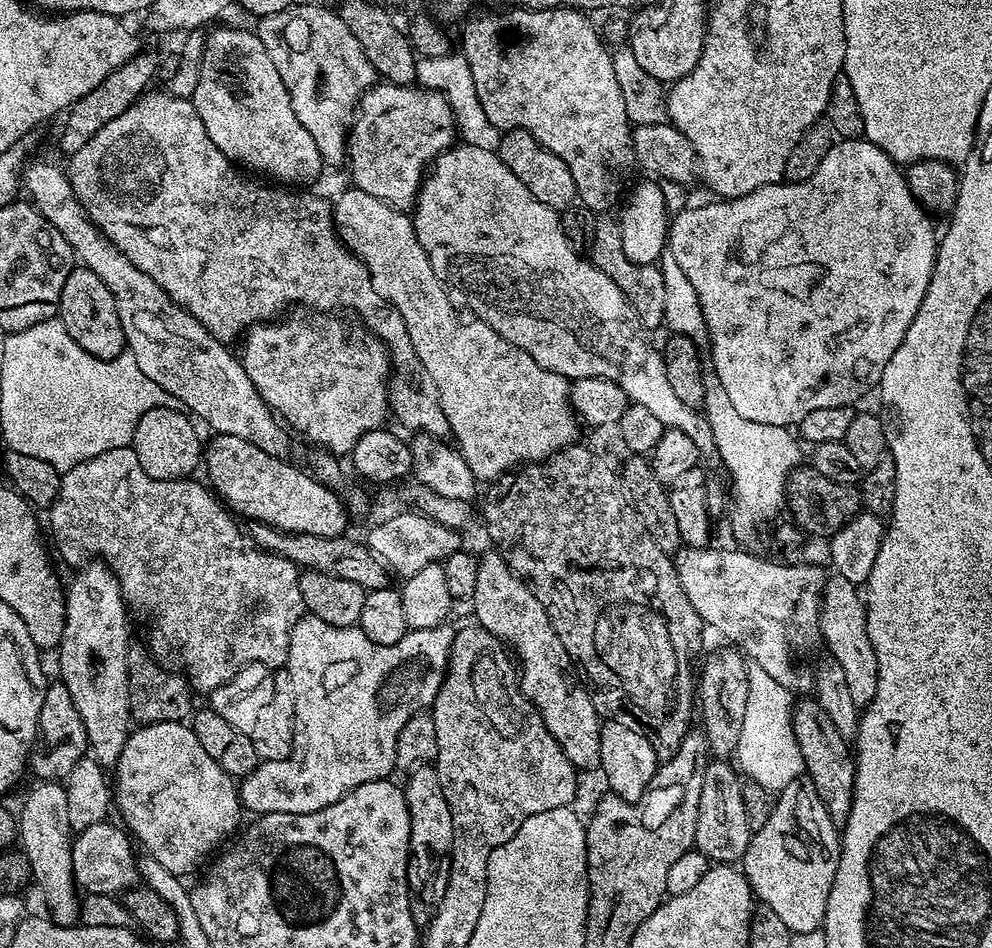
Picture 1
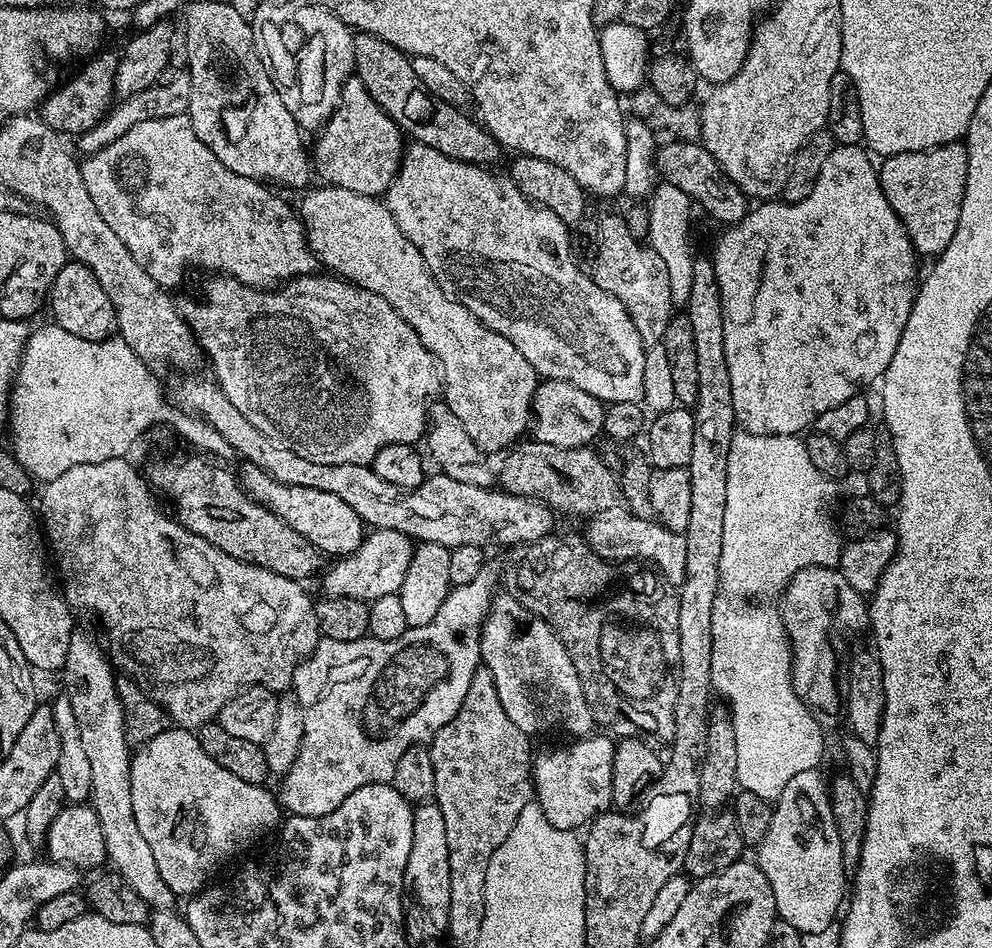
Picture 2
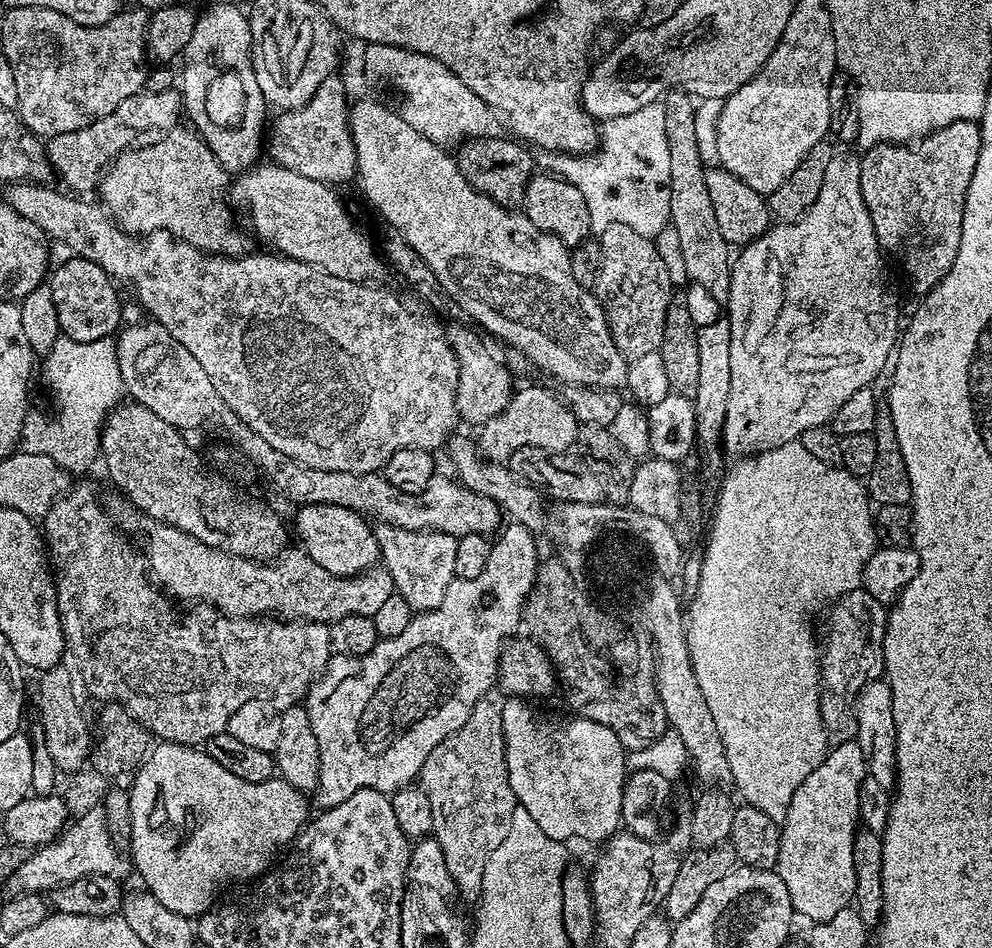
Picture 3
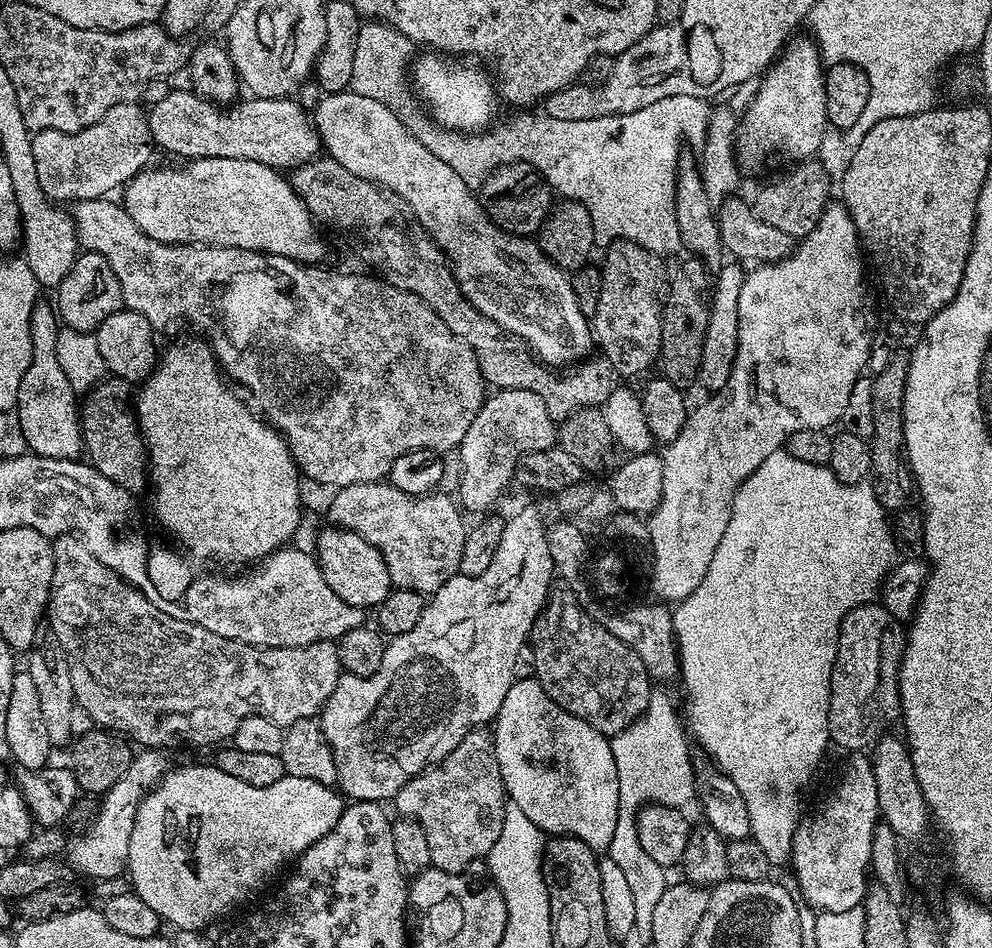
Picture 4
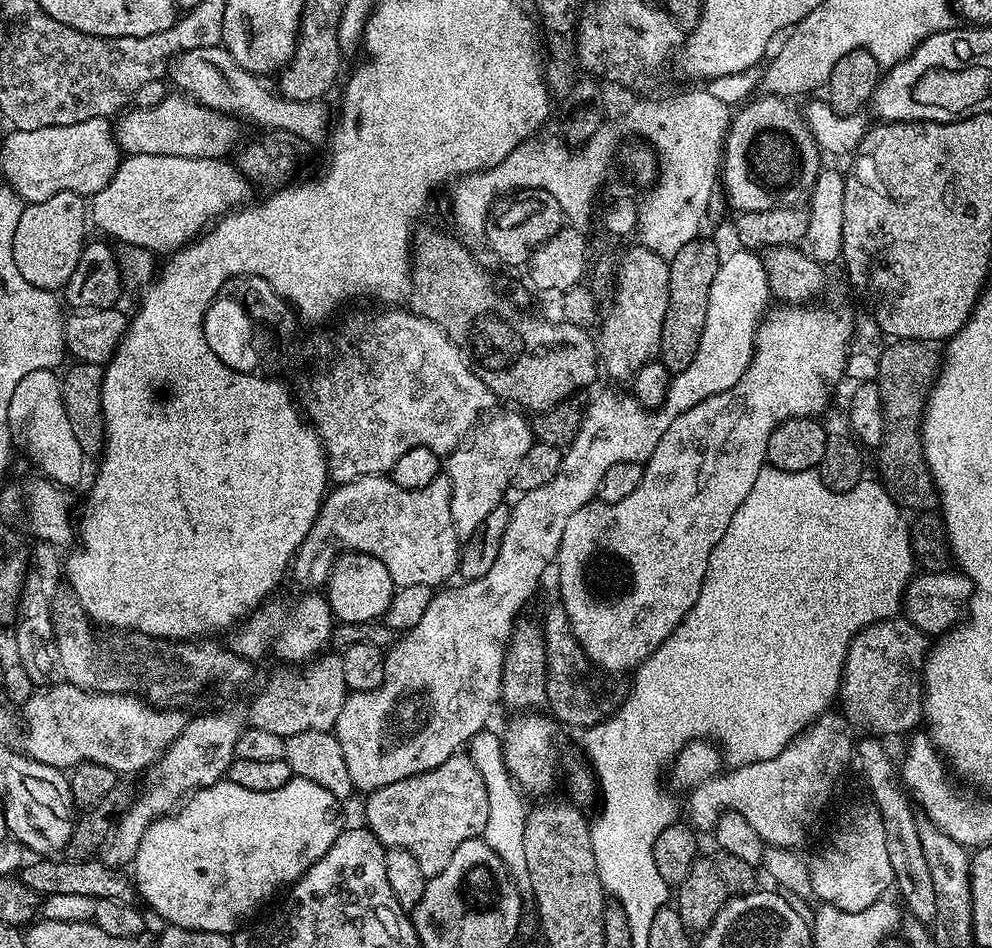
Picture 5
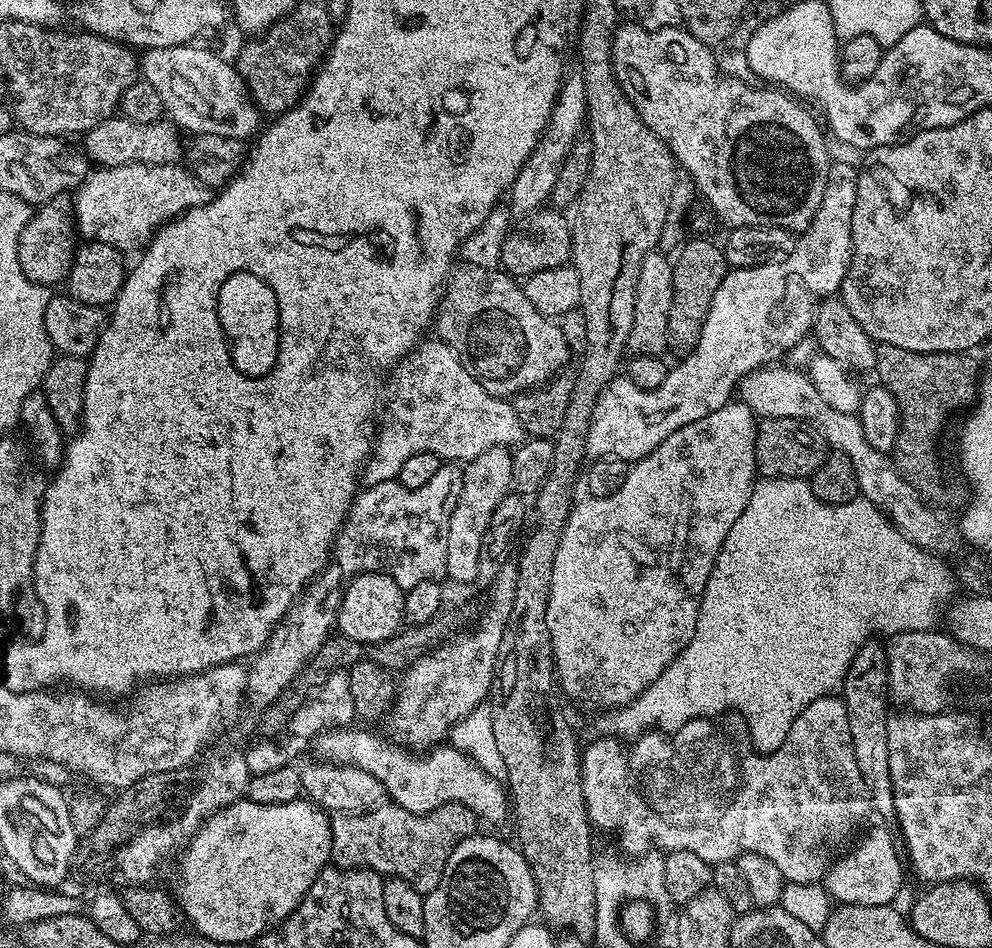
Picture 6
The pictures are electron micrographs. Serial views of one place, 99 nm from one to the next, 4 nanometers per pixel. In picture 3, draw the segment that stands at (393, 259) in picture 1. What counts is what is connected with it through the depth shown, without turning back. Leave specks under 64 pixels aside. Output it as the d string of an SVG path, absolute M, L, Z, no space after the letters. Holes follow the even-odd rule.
M260 162L248 171L241 172L234 180L234 196L248 207L248 220L252 228L268 244L273 244L275 251L281 256L289 256L291 260L306 262L310 266L320 268L326 274L334 274L334 278L346 278L359 284L376 282L381 278L386 264L381 253L372 245L372 240L352 221L346 205L340 201L335 187L329 186L323 180L302 178L289 168L281 168L275 162ZM475 327L472 328L451 329L448 332L448 340L452 343L460 367L456 395L456 411L459 419L469 420L470 423L476 424L475 426L483 426L486 421L493 420L499 412L503 412L504 407L511 402L514 373L502 356L500 360L499 354L487 344L489 341Z

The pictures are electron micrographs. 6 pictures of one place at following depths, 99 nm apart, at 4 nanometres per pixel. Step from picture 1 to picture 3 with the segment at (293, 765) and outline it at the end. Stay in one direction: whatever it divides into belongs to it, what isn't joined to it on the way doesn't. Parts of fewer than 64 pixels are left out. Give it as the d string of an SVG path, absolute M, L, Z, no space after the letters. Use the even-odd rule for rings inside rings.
M515 522L509 524L508 529L505 527L503 531L495 537L492 549L490 550L490 559L486 562L486 570L482 570L482 574L478 574L478 578L452 580L439 606L437 608L432 608L428 612L413 615L410 626L406 626L406 630L402 630L402 634L377 639L374 650L370 650L370 654L366 654L365 656L333 655L323 672L316 677L316 681L312 684L312 687L308 689L308 695L305 696L302 701L302 707L308 711L310 726L314 730L314 738L318 738L320 782L318 791L315 793L315 796L317 795L317 809L323 810L325 808L338 806L342 802L346 802L346 798L350 798L350 794L354 794L363 788L373 788L379 792L391 794L395 792L397 788L407 787L412 781L415 781L417 777L419 777L420 768L426 762L430 750L434 750L434 746L438 746L443 740L450 738L450 734L457 732L466 722L466 718L470 718L474 706L480 700L485 699L485 697L489 695L488 691L494 688L500 670L500 650L504 647L506 638L511 637L513 633L515 633L512 631L514 631L519 624L522 624L524 602L528 599L529 590L534 586L538 567L538 559L536 560L537 537L526 526Z

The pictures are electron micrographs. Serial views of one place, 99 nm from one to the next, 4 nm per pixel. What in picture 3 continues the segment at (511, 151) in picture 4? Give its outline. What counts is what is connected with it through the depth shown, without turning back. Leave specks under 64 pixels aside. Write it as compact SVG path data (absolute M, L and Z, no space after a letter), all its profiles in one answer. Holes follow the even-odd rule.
M369 44L364 49L364 70L368 77L381 80L400 91L404 101L398 105L400 116L418 134L430 138L430 142L441 146L459 145L473 136L487 136L498 124L498 117L454 70L450 70L438 58L418 54L409 48L389 44ZM657 102L634 110L634 114L622 114L613 120L603 121L602 143L594 153L596 165L592 168L592 177L583 181L586 206L590 206L592 232L599 234L614 222L638 230L638 234L655 238L670 221L670 146L666 138L666 114L663 103Z

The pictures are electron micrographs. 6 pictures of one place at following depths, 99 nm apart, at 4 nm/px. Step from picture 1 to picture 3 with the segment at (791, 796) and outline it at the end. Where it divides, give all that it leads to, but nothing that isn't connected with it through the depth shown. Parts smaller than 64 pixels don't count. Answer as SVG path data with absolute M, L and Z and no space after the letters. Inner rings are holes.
M841 740L835 746L829 747L828 756L820 763L818 770L814 770L814 774L810 774L810 778L806 778L806 782L802 782L802 786L798 786L798 790L794 790L794 794L790 798L790 806L786 810L786 818L780 824L778 862L774 870L780 875L782 882L786 882L786 890L790 894L793 913L800 915L801 912L808 919L808 922L819 922L826 918L834 918L834 914L838 914L838 910L847 908L853 903L856 895L856 887L854 886L854 838L856 837L856 829L860 818L858 786L865 775L866 769L864 759L862 758L862 746L858 746L855 740Z

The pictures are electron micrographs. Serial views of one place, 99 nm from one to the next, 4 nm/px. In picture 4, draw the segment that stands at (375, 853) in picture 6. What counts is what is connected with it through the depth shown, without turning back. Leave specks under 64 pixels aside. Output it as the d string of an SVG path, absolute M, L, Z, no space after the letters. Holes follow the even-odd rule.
M468 746L456 748L440 764L418 773L398 790L394 805L401 817L417 820L430 846L431 867L463 872L488 851L502 834L506 795L496 770L484 780L484 760L472 756Z

